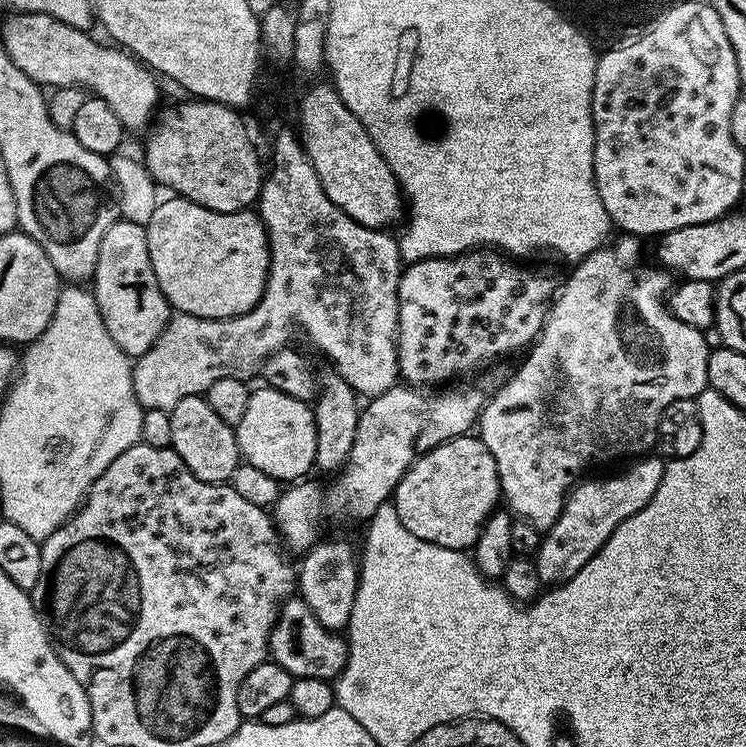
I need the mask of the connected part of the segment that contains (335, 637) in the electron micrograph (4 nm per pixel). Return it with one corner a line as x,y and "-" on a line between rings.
289,598
281,606
276,616
276,626
268,639
268,651
274,663
282,666
282,670
289,672
293,678
318,678
332,682
348,661
347,639
339,631
322,626
322,622
314,618
314,610
310,610
310,606
306,606
306,602
299,598

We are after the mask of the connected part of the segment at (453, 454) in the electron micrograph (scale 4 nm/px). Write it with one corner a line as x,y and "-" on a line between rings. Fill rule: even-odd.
476,434
456,436
419,456
398,482
394,503
398,518
410,534
431,544
463,552
476,543
482,526
501,503
498,466

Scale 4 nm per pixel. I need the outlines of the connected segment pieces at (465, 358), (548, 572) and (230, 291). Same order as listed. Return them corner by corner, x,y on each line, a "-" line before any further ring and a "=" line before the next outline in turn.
473,250
463,252
461,256
439,256
419,260
408,264
401,271
398,286
396,355
400,376
409,385
444,386
449,382
471,377
468,376
471,372
478,371
495,356
512,356
520,351
523,353
539,337
550,311
549,301
554,296
552,280
546,273
523,268
520,264
523,263
505,258
496,250
=
648,454
643,458
637,459
633,468
628,468
625,472
620,472
617,476
600,476
597,480
584,478
579,481
569,491
564,499
562,514
558,514
558,522
550,526
541,535
540,548
536,551
536,569
541,581
545,585
555,586
565,584
614,534
614,530
626,518
638,514
650,498
654,498
654,490
662,482
665,461
659,460
656,454
=
173,195
172,200
161,199
154,210
154,218
146,226
146,246
150,250
150,266
154,270
154,278
158,278
158,286
162,286
162,294
168,300
169,309
176,312
194,314
194,318
234,318
238,314
246,314
262,298
264,287
268,281
268,267
270,266
270,250
268,249
268,232
264,223
260,221
255,211
243,212
215,212
206,206
198,206
194,202
185,200
182,196

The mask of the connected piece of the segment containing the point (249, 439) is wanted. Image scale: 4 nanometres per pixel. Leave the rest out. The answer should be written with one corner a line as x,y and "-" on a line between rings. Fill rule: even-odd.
259,387
252,388
242,422
234,425
241,461
263,470
265,474
270,474
270,478
281,482
303,481
307,477
304,475
308,471
311,473
316,463
316,413
313,405
307,400
290,398
290,394
282,394
282,390
277,388

